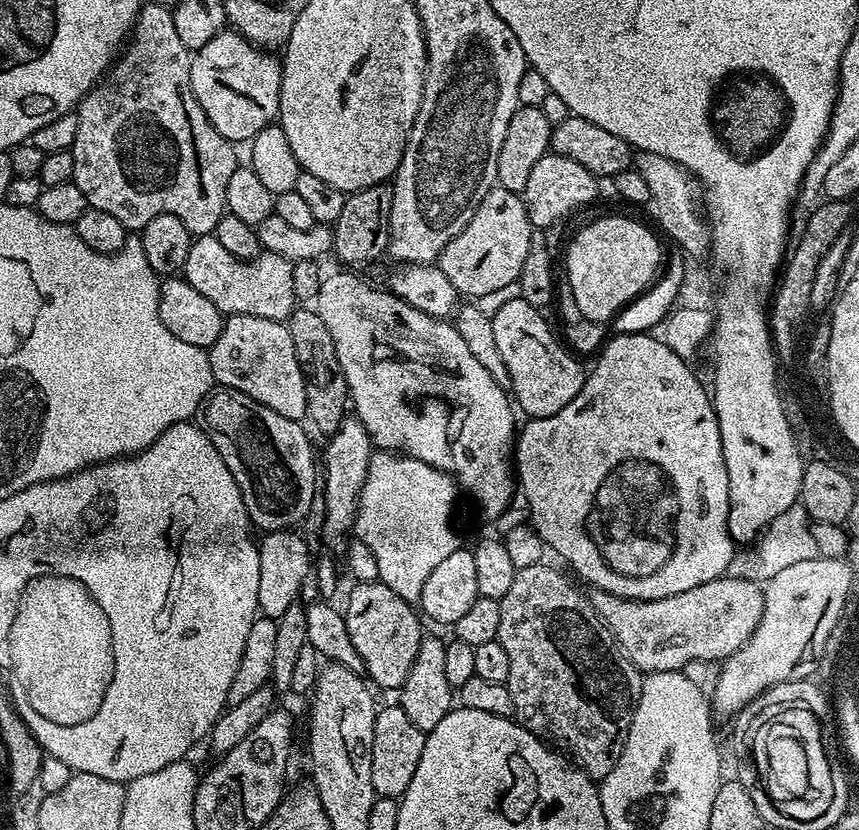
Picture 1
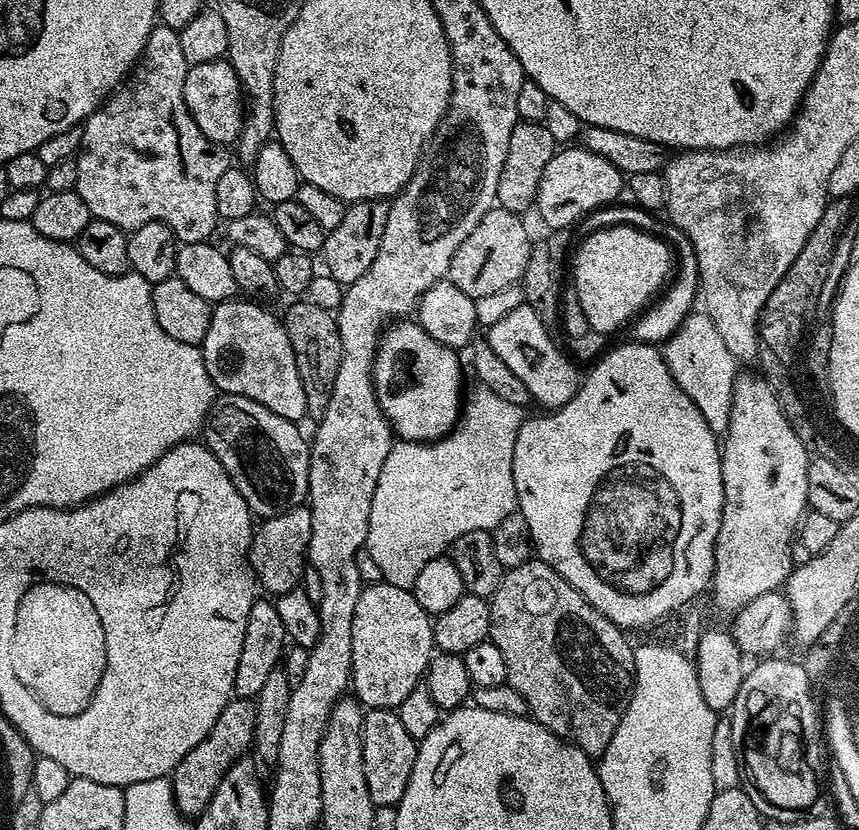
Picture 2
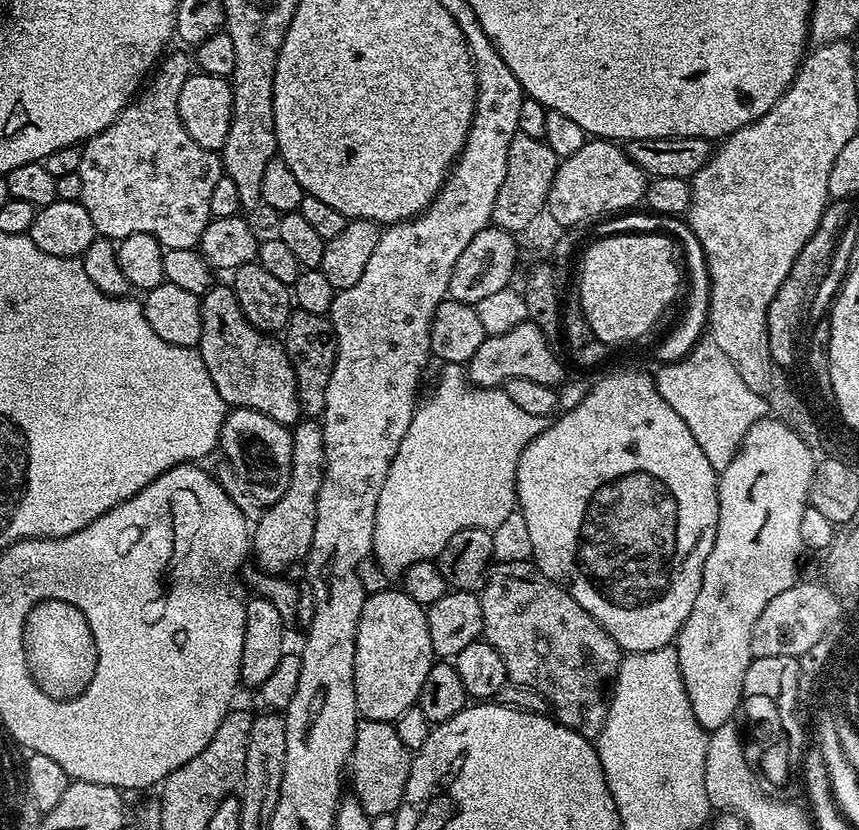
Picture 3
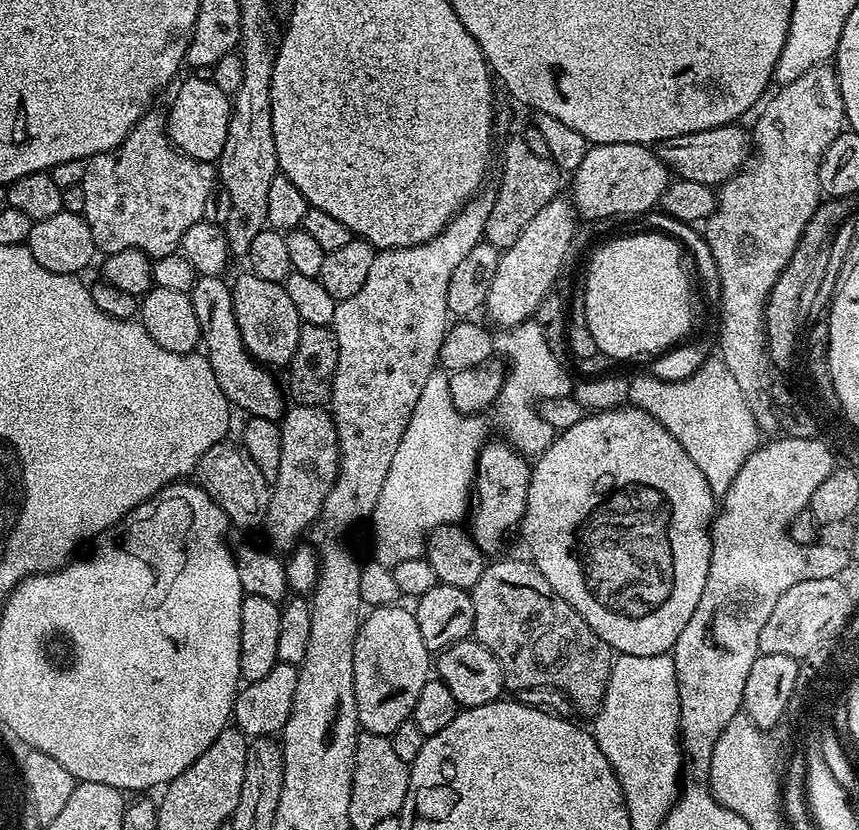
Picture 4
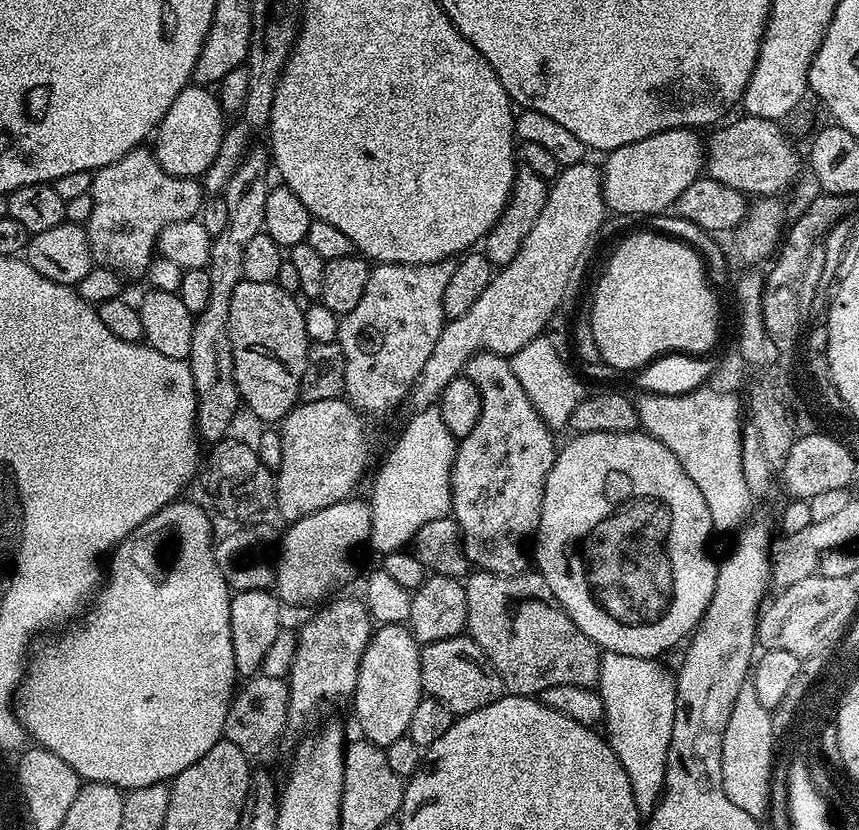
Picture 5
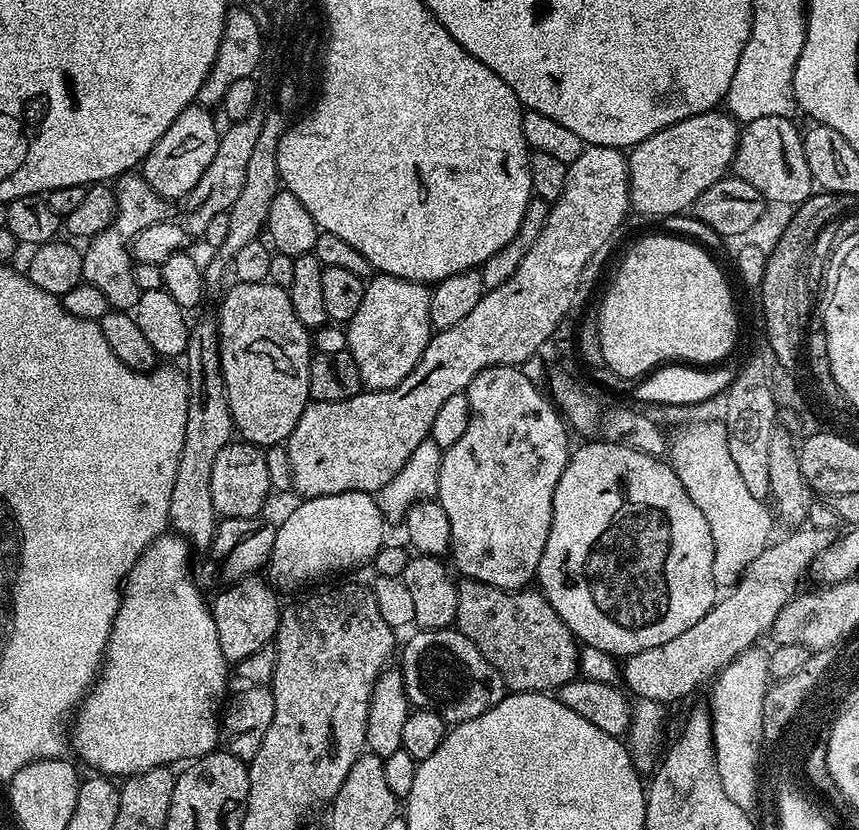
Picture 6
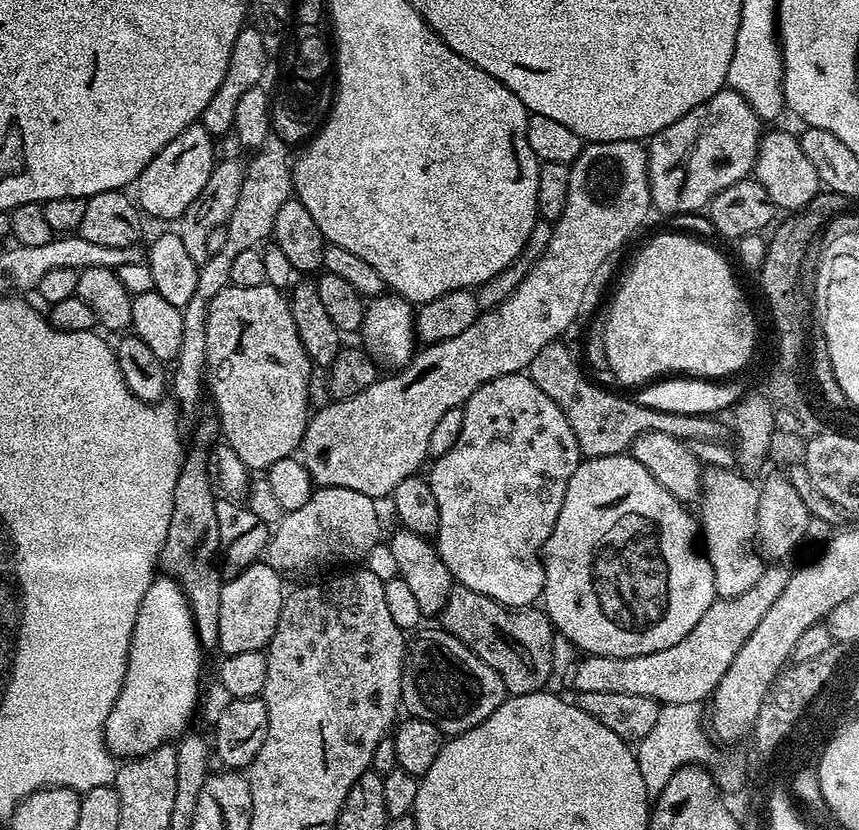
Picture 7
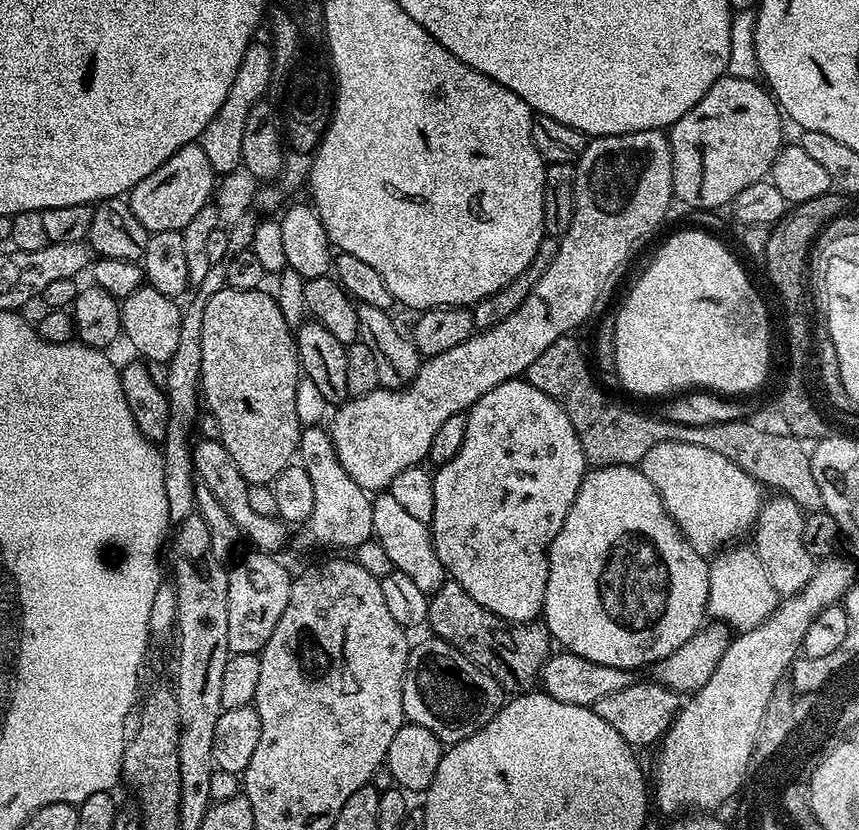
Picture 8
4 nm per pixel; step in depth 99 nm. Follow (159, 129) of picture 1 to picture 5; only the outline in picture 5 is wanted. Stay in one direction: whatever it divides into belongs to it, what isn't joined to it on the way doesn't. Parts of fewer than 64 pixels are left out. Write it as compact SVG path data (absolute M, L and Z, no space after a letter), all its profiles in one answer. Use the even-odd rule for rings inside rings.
M141 146L130 150L130 154L118 158L118 162L110 162L110 166L102 166L92 173L92 209L86 225L92 258L99 267L109 268L125 277L143 277L153 256L157 255L156 243L162 230L179 220L193 219L202 207L201 181L166 174L166 170L162 170L156 161L155 151L148 149L147 152L146 149Z

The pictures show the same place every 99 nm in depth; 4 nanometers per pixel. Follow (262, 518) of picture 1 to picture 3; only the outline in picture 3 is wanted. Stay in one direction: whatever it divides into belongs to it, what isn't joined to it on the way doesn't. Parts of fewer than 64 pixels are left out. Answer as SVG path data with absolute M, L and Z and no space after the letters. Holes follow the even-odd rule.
M232 408L222 422L219 451L248 486L248 494L253 495L261 506L278 502L286 488L290 486L290 466L292 465L292 433L285 425L258 414L258 410Z

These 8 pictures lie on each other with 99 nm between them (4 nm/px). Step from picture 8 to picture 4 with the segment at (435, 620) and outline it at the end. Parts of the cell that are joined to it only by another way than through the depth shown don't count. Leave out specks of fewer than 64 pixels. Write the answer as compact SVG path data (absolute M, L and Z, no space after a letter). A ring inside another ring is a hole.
M524 560L485 563L482 578L472 589L472 636L498 658L504 671L504 687L557 688L570 698L577 713L599 712L614 663L612 647L542 578L535 564Z

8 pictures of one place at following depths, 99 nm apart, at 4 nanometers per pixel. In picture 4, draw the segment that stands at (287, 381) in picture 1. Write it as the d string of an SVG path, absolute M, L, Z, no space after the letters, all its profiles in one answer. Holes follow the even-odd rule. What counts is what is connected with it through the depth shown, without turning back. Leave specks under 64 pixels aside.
M197 275L196 285L192 287L190 295L194 314L198 314L203 351L214 370L214 378L218 378L218 386L222 386L222 394L226 394L229 404L233 409L240 411L241 408L242 411L248 412L249 417L257 416L279 421L286 411L286 403L284 404L286 396L282 391L281 381L279 384L271 376L273 373L246 350L242 334L238 330L238 322L234 318L234 302L229 281L224 276Z

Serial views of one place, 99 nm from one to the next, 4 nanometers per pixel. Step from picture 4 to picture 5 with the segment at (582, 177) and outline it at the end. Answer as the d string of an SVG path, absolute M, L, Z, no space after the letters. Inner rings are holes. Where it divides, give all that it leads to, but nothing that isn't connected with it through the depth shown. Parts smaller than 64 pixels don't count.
M671 128L607 153L600 174L605 209L620 216L649 218L667 213L675 205L678 194L705 171L706 144L700 136L699 131L690 128Z

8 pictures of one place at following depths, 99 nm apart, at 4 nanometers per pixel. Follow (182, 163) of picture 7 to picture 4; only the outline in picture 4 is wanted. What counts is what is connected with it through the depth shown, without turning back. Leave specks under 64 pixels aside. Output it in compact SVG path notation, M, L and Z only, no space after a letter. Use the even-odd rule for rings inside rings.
M192 74L189 80L179 81L180 89L172 100L172 113L167 113L168 137L173 146L182 154L195 160L219 161L222 146L226 142L226 134L232 117L232 102L230 97L210 78L204 80L200 74Z

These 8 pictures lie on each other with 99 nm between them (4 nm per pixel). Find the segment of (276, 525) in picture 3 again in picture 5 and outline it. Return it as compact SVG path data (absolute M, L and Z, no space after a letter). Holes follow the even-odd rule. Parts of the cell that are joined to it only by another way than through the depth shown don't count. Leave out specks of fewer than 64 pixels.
M347 399L326 402L300 402L279 421L278 431L282 442L282 462L275 469L275 503L285 522L306 518L324 507L334 506L353 495L352 487L364 476L372 460L372 440L368 437L365 417L357 412Z

